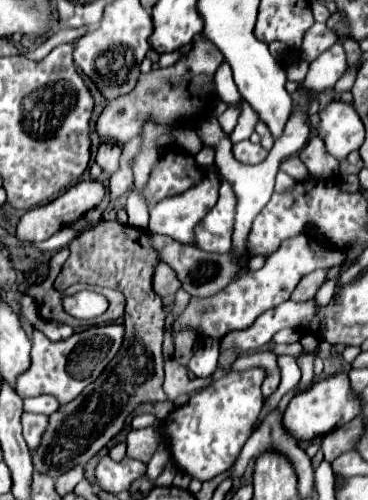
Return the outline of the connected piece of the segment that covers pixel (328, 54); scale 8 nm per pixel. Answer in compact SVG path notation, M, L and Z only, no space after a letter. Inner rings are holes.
M336 43L310 63L310 71L304 79L304 93L314 93L326 87L334 87L344 69L346 69L346 55L342 45Z

